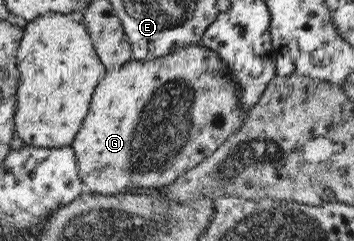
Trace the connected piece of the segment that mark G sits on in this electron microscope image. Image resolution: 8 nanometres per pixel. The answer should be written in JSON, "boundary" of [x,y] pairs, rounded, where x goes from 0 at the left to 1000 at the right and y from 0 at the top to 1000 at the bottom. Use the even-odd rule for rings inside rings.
{"boundary":[[[562,178],[528,187],[427,253],[387,253],[373,241],[345,270],[311,278],[291,311],[291,328],[274,344],[274,361],[263,378],[263,402],[251,419],[246,485],[234,494],[229,527],[212,552],[198,602],[212,647],[218,726],[240,772],[240,793],[280,813],[325,813],[424,780],[449,784],[483,759],[508,718],[551,693],[593,635],[602,635],[647,560],[658,560],[686,519],[686,502],[698,494],[701,461],[675,452],[669,394],[675,394],[675,373],[664,357],[664,332],[647,315],[638,266],[613,232],[613,220],[568,191]]]}

